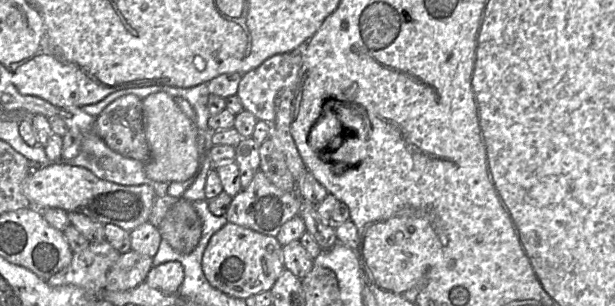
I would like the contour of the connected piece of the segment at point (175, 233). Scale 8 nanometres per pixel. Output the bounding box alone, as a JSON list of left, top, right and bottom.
[157,198,202,254]

